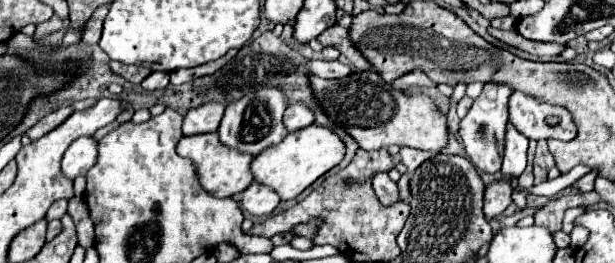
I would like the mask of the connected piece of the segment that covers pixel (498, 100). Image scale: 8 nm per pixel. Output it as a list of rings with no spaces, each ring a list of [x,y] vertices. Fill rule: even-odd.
[[[486,83],[484,91],[474,99],[474,105],[466,113],[466,117],[460,121],[460,137],[464,141],[464,149],[474,163],[484,173],[498,173],[502,165],[502,153],[504,153],[504,137],[506,137],[506,125],[508,125],[508,109],[506,101],[510,97],[512,89],[506,85]]]

